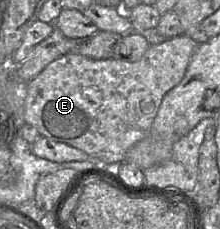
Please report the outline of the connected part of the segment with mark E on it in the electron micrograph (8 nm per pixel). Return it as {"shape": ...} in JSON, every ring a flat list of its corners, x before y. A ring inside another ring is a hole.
{"shape":[[178,35,149,45,141,59,135,62,118,58,98,60,66,53,27,83,25,123,34,126,41,136,68,144,107,164,118,165,124,162,126,152,148,135,163,97,183,79,198,45,187,35]]}

